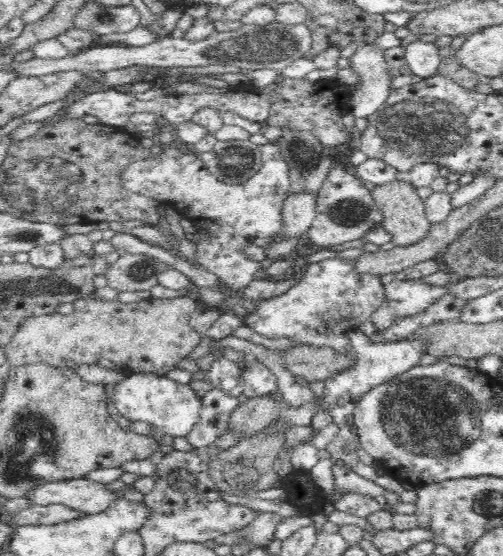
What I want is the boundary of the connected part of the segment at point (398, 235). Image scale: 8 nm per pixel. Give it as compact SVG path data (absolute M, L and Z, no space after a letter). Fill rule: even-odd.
M399 181L393 184L372 189L372 195L376 202L376 209L381 215L381 227L392 236L390 242L395 246L410 246L420 242L428 235L431 223L426 217L426 206L418 194L417 189L410 182Z

